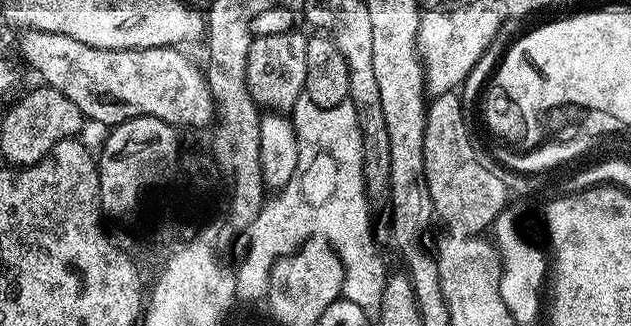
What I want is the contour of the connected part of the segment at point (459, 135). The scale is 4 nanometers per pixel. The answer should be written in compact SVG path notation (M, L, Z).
M455 91L434 96L427 104L427 120L425 121L425 181L429 189L429 197L433 201L435 219L448 227L455 237L479 237L492 226L498 214L509 202L504 176L489 173L477 161L478 150L471 144L471 131L467 128L468 116L465 114L460 96Z

